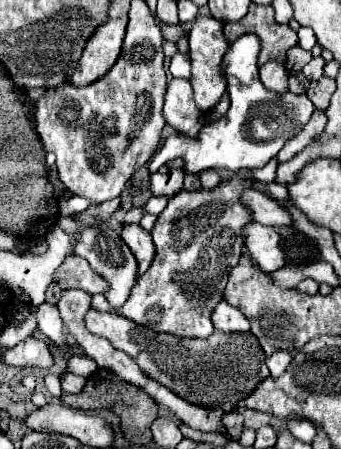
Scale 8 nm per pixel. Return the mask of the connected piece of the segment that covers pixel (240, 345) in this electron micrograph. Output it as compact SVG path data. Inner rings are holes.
M94 309L86 313L84 323L90 333L106 337L114 349L128 353L154 381L170 387L188 403L206 409L222 409L224 413L234 411L236 405L270 375L266 355L250 331L224 333L214 329L214 333L206 339L188 339L170 333L156 333L152 329L134 325L134 321L126 321L126 317L100 313Z

